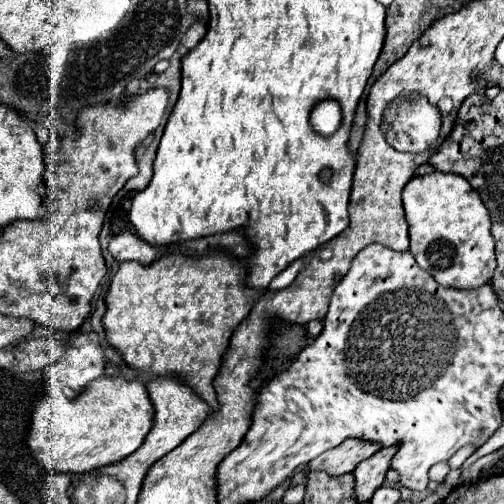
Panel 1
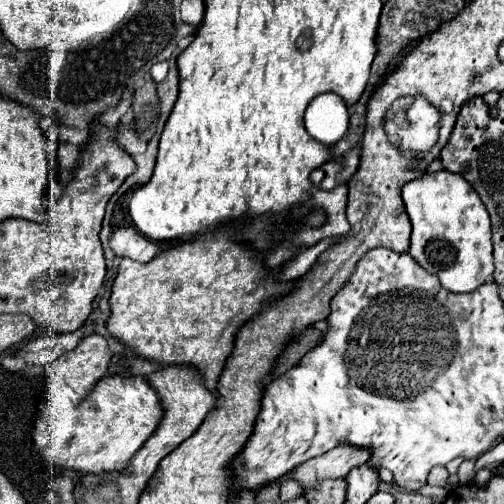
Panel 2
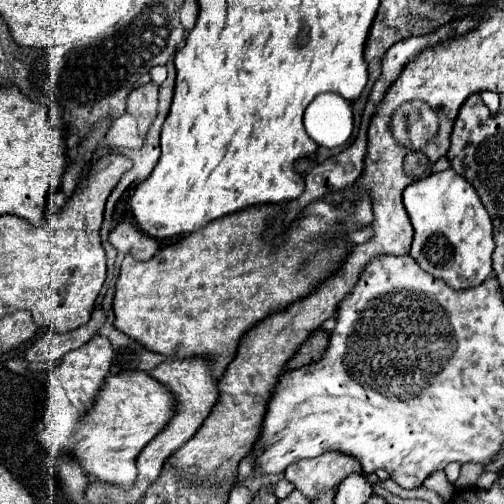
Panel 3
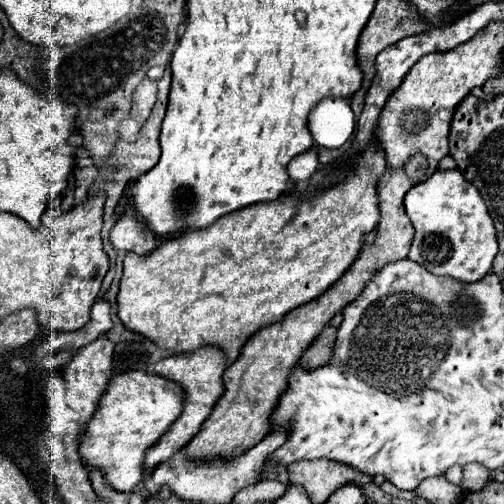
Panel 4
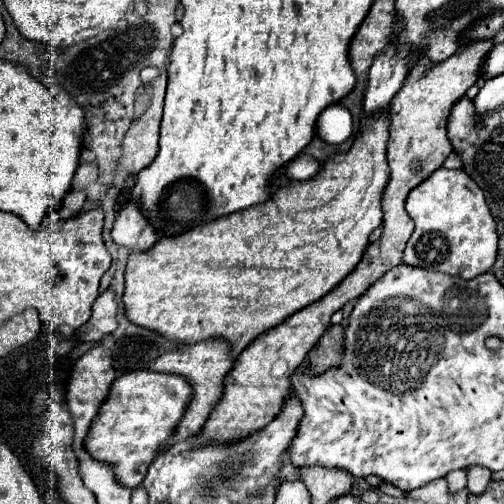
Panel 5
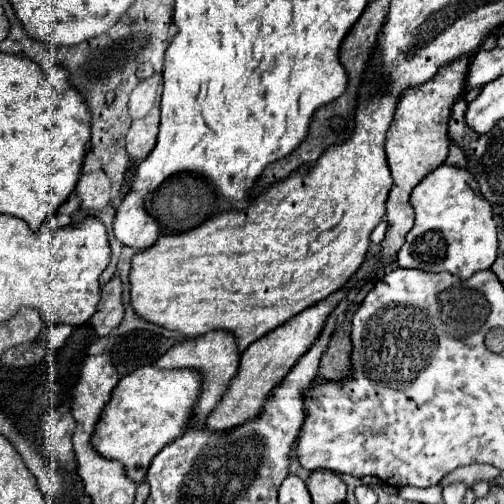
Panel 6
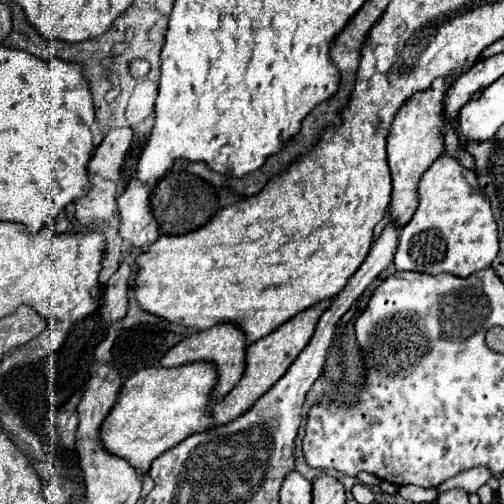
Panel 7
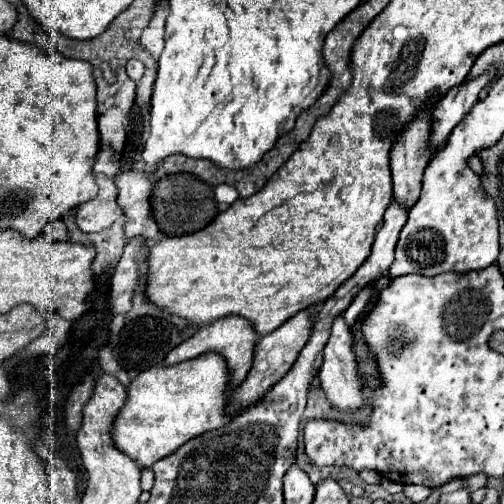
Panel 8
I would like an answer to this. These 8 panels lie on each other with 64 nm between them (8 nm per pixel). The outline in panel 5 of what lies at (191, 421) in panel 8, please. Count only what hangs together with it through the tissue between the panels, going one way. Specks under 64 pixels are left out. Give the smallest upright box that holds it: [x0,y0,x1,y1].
[84,370,190,488]

